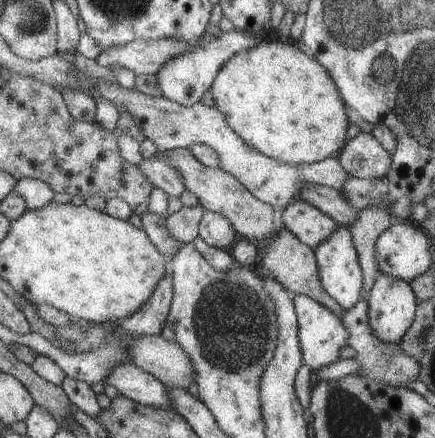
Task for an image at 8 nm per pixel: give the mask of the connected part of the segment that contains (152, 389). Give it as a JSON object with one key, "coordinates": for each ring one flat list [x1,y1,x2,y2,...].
{"coordinates":[[133,363,120,364,103,382,114,386,121,396,143,406,154,409,172,408,165,387]]}

